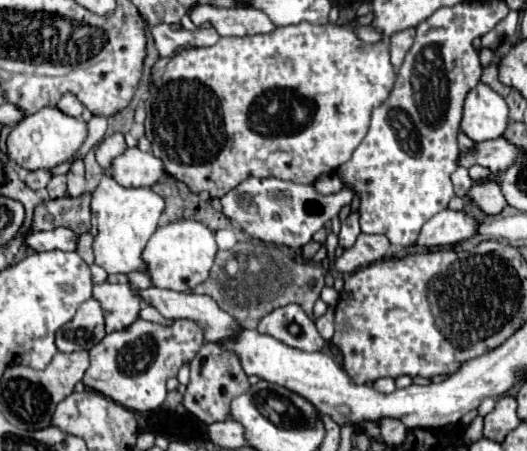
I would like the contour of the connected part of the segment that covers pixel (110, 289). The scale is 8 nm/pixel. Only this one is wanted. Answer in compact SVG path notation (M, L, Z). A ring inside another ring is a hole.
M98 283L94 285L94 297L100 299L104 307L108 333L130 327L140 319L140 311L148 307L144 297L140 295L140 287L132 283Z

